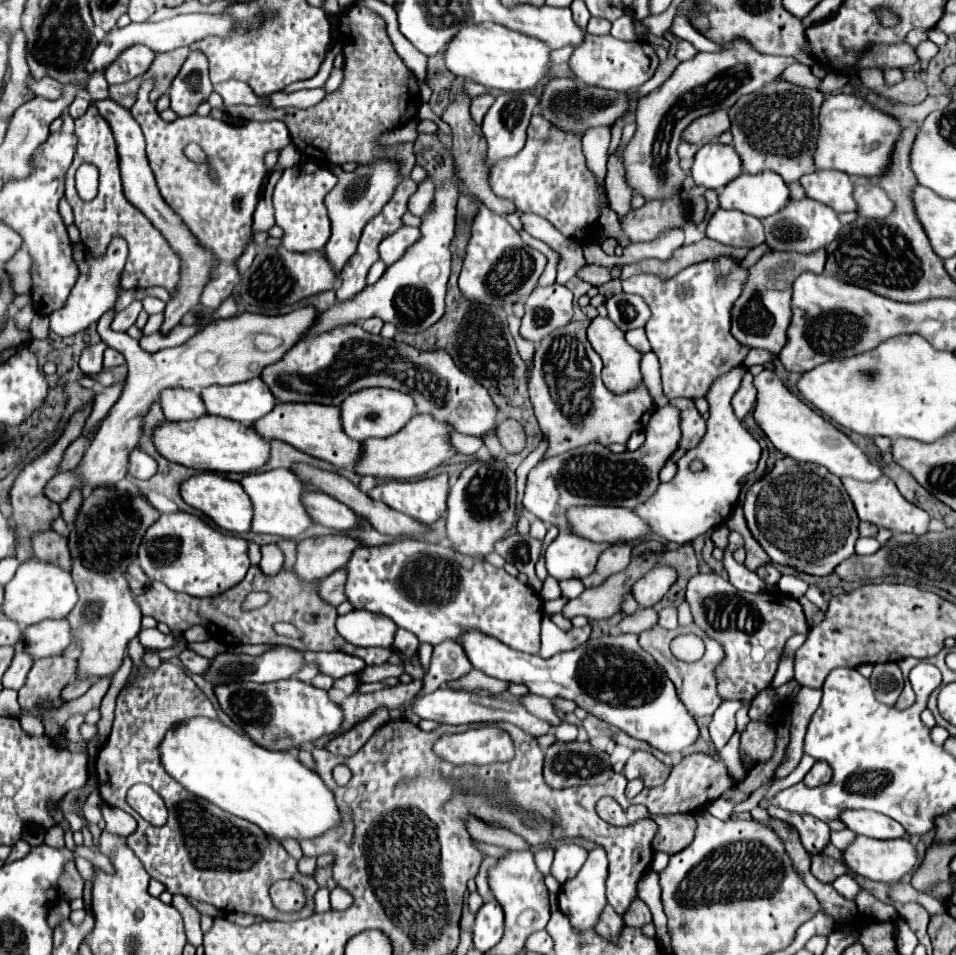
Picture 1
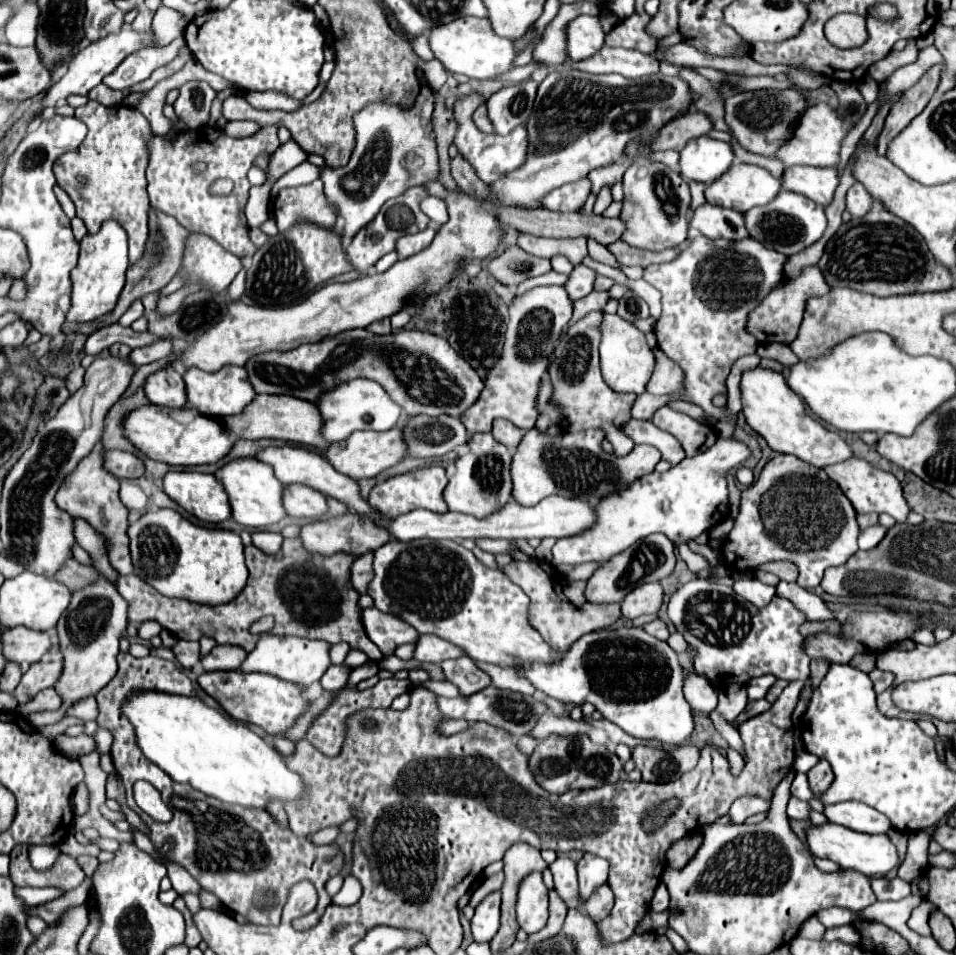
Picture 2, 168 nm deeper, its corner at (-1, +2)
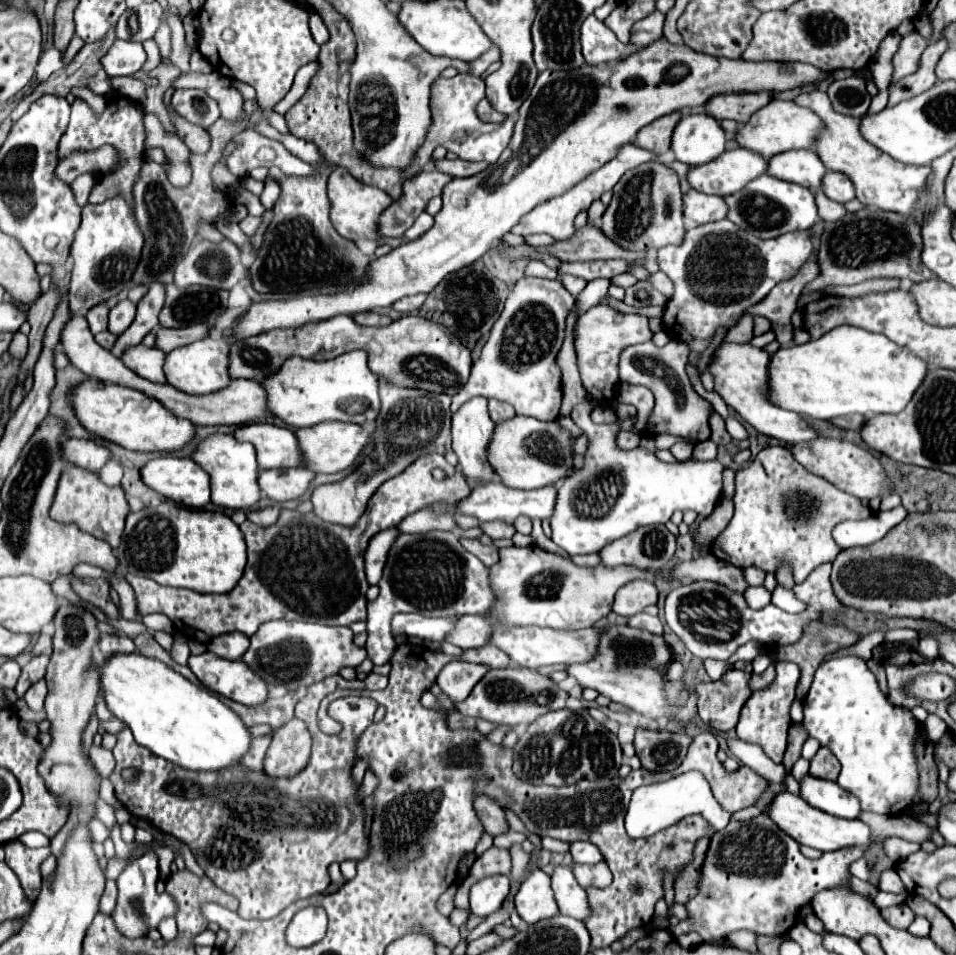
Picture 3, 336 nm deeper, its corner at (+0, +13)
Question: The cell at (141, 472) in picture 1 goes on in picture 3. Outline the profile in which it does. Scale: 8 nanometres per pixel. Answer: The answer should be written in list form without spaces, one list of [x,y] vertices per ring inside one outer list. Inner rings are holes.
[[[71,438],[65,450],[67,450],[65,456],[69,458],[71,464],[93,472],[99,472],[113,456],[105,444],[99,444],[95,440],[85,440],[85,438]]]

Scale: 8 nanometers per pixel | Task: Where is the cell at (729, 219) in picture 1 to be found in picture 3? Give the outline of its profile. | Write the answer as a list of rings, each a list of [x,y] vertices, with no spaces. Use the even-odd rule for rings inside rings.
[[[689,190],[683,196],[683,216],[691,224],[709,224],[727,218],[727,204],[723,198],[701,194],[697,190]]]

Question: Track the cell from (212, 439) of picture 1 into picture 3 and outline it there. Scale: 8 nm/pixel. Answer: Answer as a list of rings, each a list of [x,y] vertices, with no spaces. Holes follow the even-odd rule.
[[[85,382],[71,396],[71,404],[87,430],[127,450],[175,452],[195,438],[195,424],[191,420],[177,416],[159,400],[135,388],[103,382]]]

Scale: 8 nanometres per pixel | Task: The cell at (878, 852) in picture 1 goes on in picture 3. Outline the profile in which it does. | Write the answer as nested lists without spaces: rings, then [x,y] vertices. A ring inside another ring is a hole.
[[[781,792],[773,800],[773,804],[769,808],[769,816],[777,822],[777,826],[781,830],[785,830],[789,836],[793,836],[799,844],[817,848],[821,852],[833,852],[833,850],[841,850],[841,848],[849,848],[849,846],[869,846],[871,844],[871,828],[865,822],[845,820],[845,818],[825,814],[823,810],[817,810],[817,808],[809,806],[807,802],[801,802],[799,796],[793,796],[789,792]]]

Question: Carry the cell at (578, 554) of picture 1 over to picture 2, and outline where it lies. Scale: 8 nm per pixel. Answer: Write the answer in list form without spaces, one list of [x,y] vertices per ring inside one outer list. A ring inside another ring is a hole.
[[[720,437],[706,453],[686,457],[666,473],[648,473],[646,477],[630,483],[630,487],[602,497],[602,501],[596,503],[598,525],[586,533],[558,539],[552,547],[552,565],[578,565],[588,561],[604,563],[652,533],[664,533],[674,543],[696,539],[714,523],[728,517],[726,473],[732,467],[744,465],[748,455],[750,451],[744,443]]]

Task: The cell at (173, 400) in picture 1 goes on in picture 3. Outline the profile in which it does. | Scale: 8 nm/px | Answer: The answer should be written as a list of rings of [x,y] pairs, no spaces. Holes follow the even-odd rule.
[[[139,344],[139,346],[133,346],[129,354],[125,354],[123,364],[145,380],[151,380],[155,384],[169,384],[163,370],[165,356],[167,354],[159,348],[145,348],[143,344]]]

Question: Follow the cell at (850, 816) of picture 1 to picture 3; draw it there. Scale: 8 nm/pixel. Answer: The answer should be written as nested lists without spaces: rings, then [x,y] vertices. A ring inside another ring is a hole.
[[[805,776],[801,780],[801,798],[813,808],[819,808],[839,818],[859,818],[863,812],[857,796],[853,796],[851,792],[839,788],[835,782],[829,780]]]

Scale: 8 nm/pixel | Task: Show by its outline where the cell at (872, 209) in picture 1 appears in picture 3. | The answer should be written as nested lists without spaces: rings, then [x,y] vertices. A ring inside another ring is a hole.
[[[827,172],[821,186],[823,186],[823,192],[835,202],[849,202],[855,198],[853,182],[841,172]]]

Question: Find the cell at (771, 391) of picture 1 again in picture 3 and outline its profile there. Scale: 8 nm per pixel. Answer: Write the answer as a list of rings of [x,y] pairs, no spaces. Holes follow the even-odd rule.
[[[751,344],[723,346],[711,364],[711,372],[715,376],[715,390],[725,400],[727,406],[731,406],[745,422],[749,422],[755,430],[759,430],[765,436],[783,440],[785,444],[791,444],[791,446],[821,438],[803,416],[799,416],[797,412],[783,410],[771,402],[769,362],[771,362],[771,356],[761,348],[753,348]]]

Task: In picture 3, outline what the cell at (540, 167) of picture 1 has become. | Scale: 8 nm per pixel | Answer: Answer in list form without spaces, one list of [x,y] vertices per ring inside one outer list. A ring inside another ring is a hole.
[[[457,74],[455,78],[437,78],[433,84],[433,94],[431,94],[431,112],[433,112],[433,122],[425,140],[425,146],[421,146],[421,162],[429,162],[431,152],[435,146],[445,146],[447,150],[455,152],[461,160],[469,162],[497,162],[501,152],[509,146],[515,120],[509,116],[501,124],[485,124],[477,118],[475,106],[485,98],[485,82],[479,76],[473,74]]]

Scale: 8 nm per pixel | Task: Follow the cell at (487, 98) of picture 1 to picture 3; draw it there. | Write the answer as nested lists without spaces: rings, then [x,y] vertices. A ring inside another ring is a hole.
[[[483,98],[483,100],[477,104],[477,116],[479,116],[483,122],[503,122],[503,120],[505,120],[503,114],[499,114],[497,110],[491,108],[491,104],[489,104],[487,98]]]

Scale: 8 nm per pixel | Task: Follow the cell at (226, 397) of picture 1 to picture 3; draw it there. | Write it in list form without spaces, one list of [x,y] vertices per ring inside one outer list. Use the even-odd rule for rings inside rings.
[[[203,338],[197,342],[191,342],[187,346],[175,348],[167,354],[165,360],[165,372],[169,378],[169,384],[185,394],[213,394],[217,390],[223,390],[231,382],[229,374],[229,344],[225,340],[213,340]]]

